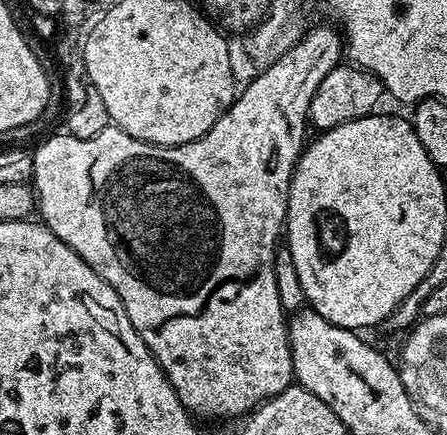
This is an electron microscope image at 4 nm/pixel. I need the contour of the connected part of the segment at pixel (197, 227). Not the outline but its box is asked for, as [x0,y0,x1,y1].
[32,24,344,418]

